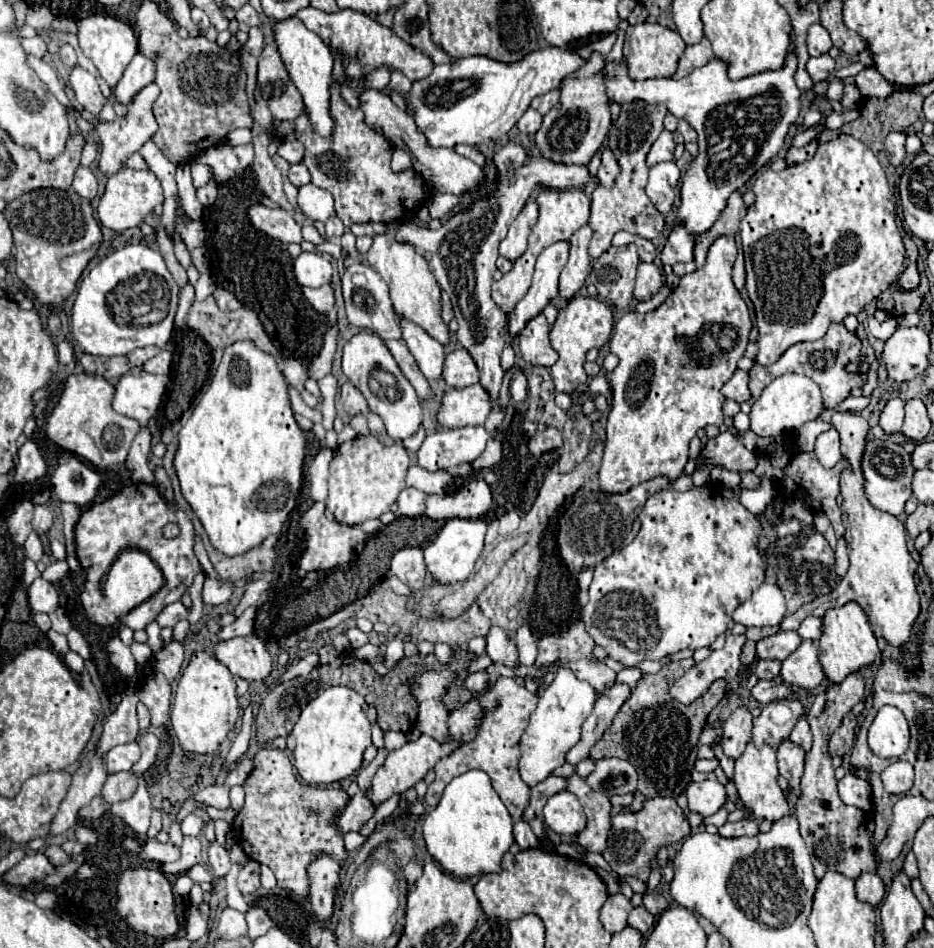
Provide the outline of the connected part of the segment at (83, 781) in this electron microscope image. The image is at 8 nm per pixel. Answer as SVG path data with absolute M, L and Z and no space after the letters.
M91 749L89 753L83 755L81 767L73 775L71 787L69 787L63 803L59 805L55 819L51 821L49 835L61 835L69 827L73 827L77 821L79 809L89 805L93 797L101 795L101 787L103 787L105 779L107 779L105 765L103 765L101 757L97 757L95 751Z

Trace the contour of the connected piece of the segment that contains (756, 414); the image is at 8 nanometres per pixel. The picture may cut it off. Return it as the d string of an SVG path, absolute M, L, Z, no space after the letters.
M787 373L787 375L777 377L775 381L771 381L763 389L761 397L753 403L751 413L749 413L751 431L759 437L781 435L787 429L799 429L803 423L817 419L821 411L823 411L823 401L821 401L819 387L809 377Z

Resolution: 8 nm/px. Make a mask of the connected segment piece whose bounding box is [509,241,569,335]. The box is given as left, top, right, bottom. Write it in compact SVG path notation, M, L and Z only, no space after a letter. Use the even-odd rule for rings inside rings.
M557 241L539 255L533 285L509 315L509 331L513 335L519 335L523 331L523 325L527 325L527 321L535 317L535 313L541 313L545 305L559 295L557 289L559 273L565 267L567 259L569 259L569 241Z

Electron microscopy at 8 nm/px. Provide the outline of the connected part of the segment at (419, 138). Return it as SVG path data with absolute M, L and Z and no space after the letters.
M373 89L365 91L361 95L361 109L365 113L365 123L371 129L375 129L377 133L383 133L393 145L403 145L403 149L411 155L413 169L417 173L421 173L421 177L427 181L427 185L431 187L433 193L463 195L463 193L477 191L483 185L485 173L479 165L475 165L471 159L465 159L465 157L457 155L453 149L431 147L427 137L423 135L423 131L417 127L417 123L403 109L399 109L387 95L383 95L381 91L373 91Z

